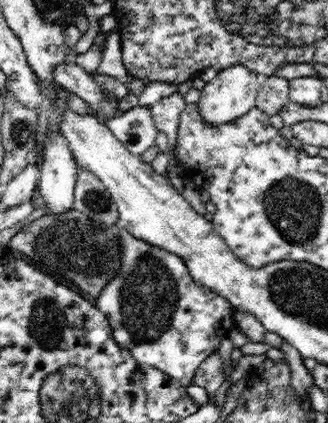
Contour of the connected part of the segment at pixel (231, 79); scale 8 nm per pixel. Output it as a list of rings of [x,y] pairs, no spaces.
[[[232,65],[227,70],[217,71],[218,75],[205,83],[197,103],[197,109],[205,125],[220,127],[242,118],[244,114],[256,107],[256,96],[261,86],[261,78],[241,65]]]

